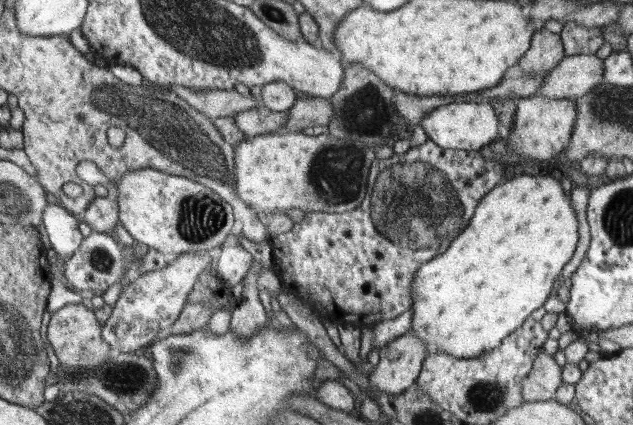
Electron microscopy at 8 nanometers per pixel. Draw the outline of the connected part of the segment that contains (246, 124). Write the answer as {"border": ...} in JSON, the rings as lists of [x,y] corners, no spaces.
{"border":[[[262,105],[238,112],[232,117],[236,119],[236,124],[246,136],[251,137],[274,133],[276,128],[284,129],[284,124],[288,120],[288,111],[276,112]]]}

